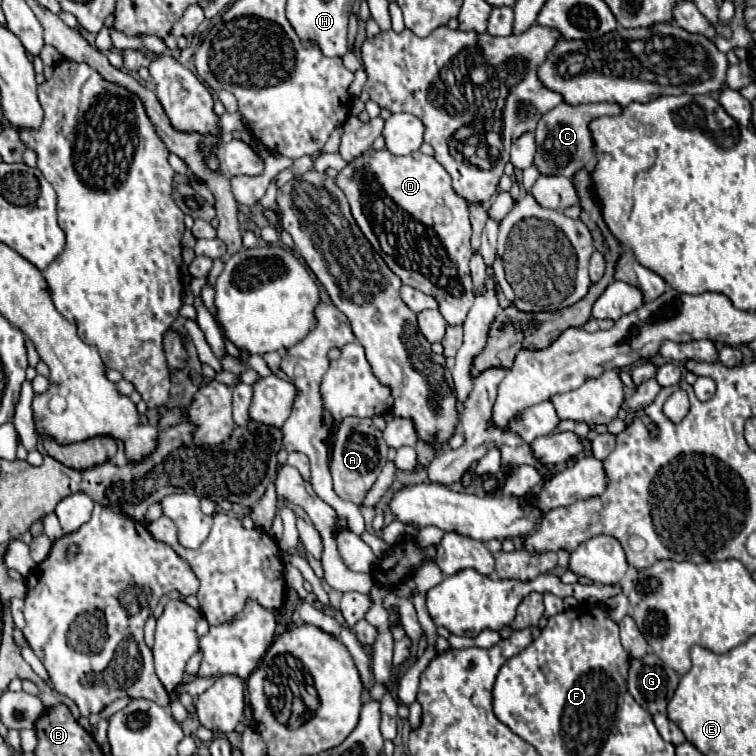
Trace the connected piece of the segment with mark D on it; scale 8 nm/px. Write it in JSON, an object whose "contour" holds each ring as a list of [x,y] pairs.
{"contour":[[[386,148],[366,150],[362,156],[354,158],[344,170],[338,172],[336,184],[346,194],[352,216],[360,226],[362,234],[382,256],[388,268],[402,280],[402,284],[414,286],[416,290],[434,296],[444,320],[448,324],[462,324],[474,300],[468,268],[468,260],[472,256],[468,204],[460,194],[454,194],[452,180],[448,172],[436,162],[436,158],[422,152],[394,156]]]}

